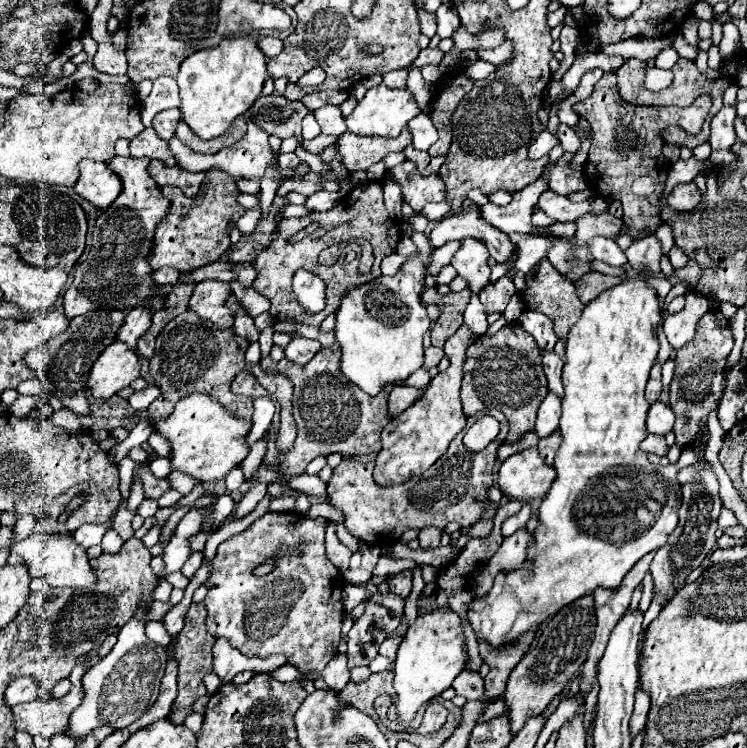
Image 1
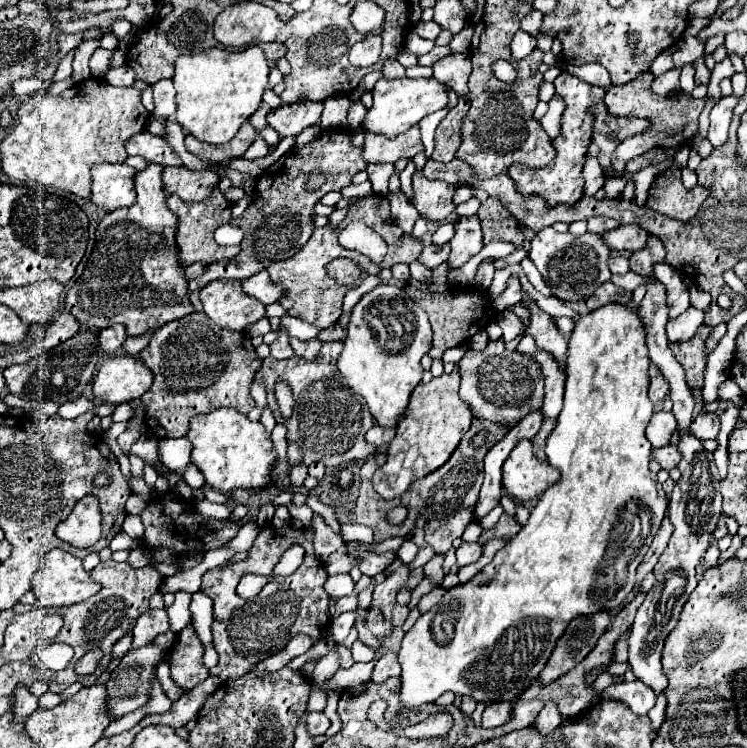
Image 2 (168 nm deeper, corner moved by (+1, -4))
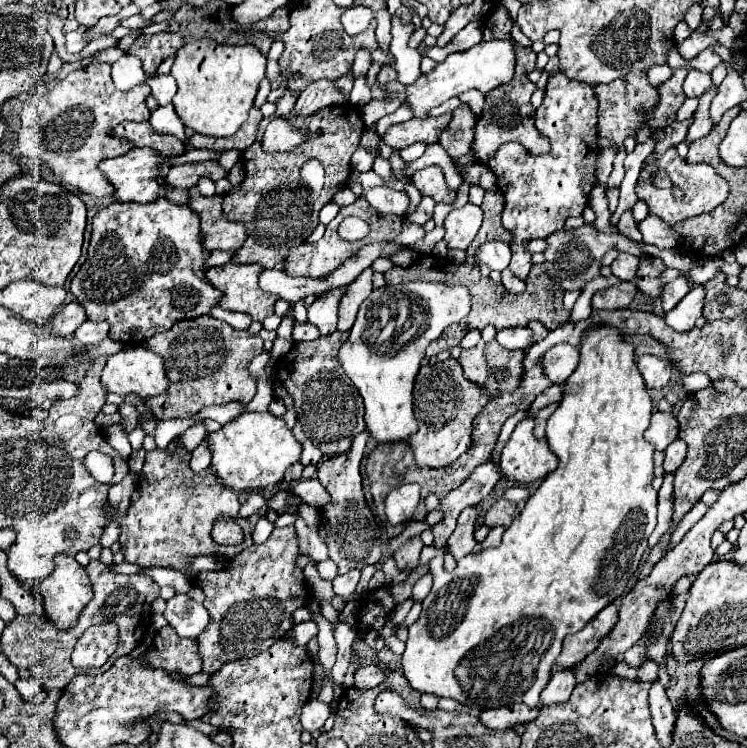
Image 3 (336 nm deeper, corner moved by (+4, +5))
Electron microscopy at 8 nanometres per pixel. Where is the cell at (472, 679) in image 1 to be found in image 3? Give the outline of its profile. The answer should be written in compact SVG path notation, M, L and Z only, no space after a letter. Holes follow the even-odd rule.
M510 704L504 708L494 708L494 710L486 710L480 714L480 720L484 726L488 728L500 728L500 730L508 730L514 726L526 726L532 720L536 720L536 716L540 714L540 706L536 708L528 708L526 704Z

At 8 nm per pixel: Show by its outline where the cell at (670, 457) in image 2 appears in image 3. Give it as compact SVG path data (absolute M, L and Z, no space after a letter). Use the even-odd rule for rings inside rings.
M674 440L668 448L666 448L666 458L664 458L664 470L668 474L674 474L682 462L686 460L686 452L688 452L688 446L684 444L684 440Z

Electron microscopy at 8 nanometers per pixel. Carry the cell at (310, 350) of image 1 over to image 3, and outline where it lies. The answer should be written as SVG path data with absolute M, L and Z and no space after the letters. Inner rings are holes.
M296 322L292 336L296 342L304 342L304 340L316 340L320 336L320 332L310 322Z

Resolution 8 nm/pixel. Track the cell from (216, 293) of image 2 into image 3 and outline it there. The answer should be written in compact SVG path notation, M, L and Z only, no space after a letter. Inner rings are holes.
M236 262L208 268L208 282L224 292L220 308L244 312L252 316L252 320L260 322L266 316L274 314L274 304L278 302L278 296L268 296L258 288L260 270L264 270L260 264Z

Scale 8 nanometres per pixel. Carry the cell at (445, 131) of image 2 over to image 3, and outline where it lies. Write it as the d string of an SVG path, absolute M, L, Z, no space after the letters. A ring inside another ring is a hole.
M462 104L462 108L454 110L454 118L448 124L448 128L440 134L438 144L456 160L470 152L474 140L474 126L476 126L474 114L466 104Z

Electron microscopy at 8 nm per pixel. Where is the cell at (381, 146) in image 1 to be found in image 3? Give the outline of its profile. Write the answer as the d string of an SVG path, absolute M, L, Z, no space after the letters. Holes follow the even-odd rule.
M446 112L442 116L428 116L420 120L412 118L408 122L390 126L388 132L384 134L384 142L390 144L392 148L406 148L414 142L432 144L438 140L440 132L444 132L450 120L452 120L452 112Z

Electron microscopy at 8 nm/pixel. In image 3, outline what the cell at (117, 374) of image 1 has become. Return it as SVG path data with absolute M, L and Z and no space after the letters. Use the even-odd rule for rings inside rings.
M126 346L122 348L118 354L112 354L102 370L102 378L100 384L104 390L114 392L114 394L136 394L142 398L148 396L158 396L168 388L168 378L166 378L166 368L164 368L164 360L160 354L142 348L142 346Z

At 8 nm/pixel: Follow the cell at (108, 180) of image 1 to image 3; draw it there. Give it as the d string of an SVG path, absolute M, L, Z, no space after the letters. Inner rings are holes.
M132 148L120 158L110 158L100 162L100 170L114 184L114 198L120 202L154 202L158 198L166 198L164 186L158 182L160 166L164 158L152 148Z

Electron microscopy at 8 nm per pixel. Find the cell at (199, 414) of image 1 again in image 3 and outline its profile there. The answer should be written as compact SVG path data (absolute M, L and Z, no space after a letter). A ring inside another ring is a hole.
M246 412L224 424L222 430L208 434L208 442L212 448L212 470L228 488L236 492L252 492L278 484L284 470L296 464L302 454L302 444L294 438L284 418L270 412Z

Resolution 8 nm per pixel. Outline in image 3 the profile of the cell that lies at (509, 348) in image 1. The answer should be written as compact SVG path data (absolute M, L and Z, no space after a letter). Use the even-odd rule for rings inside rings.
M492 340L492 342L478 342L474 348L462 350L458 362L462 364L464 376L468 380L482 386L484 390L488 390L496 398L496 396L500 396L504 392L514 392L518 388L520 378L524 374L522 358L524 358L522 350L506 350L496 340Z

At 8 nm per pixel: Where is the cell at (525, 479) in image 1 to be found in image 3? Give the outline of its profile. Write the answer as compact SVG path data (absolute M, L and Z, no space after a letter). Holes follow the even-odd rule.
M528 416L514 428L510 440L502 448L500 468L514 484L532 484L542 480L558 466L558 458L550 450L548 442L544 438L538 440L532 430L534 418Z

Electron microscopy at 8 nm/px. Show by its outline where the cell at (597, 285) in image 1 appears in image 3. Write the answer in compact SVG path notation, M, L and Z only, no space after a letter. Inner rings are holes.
M624 282L618 286L612 286L608 290L602 290L598 294L594 294L594 310L620 310L620 308L628 308L628 304L634 300L636 296L636 284L634 282Z

